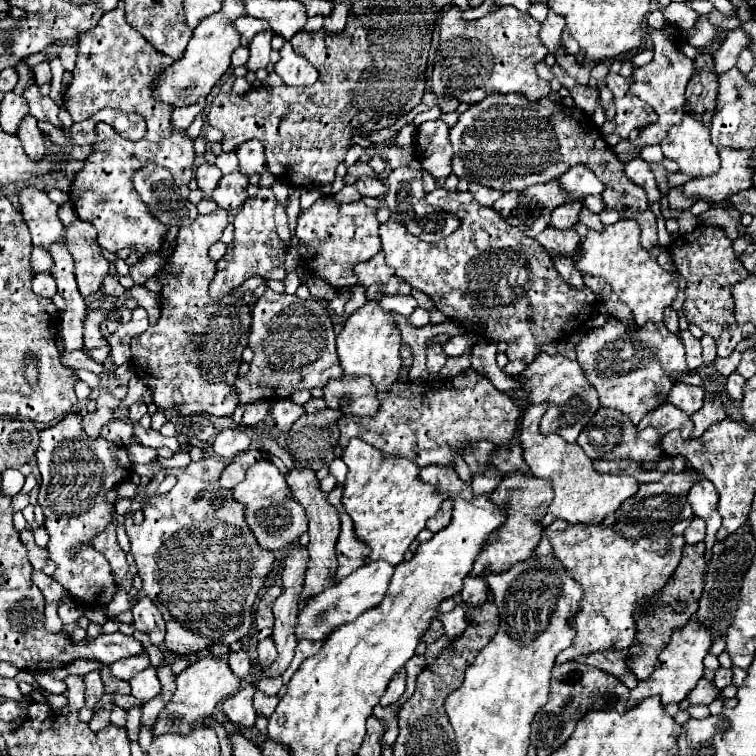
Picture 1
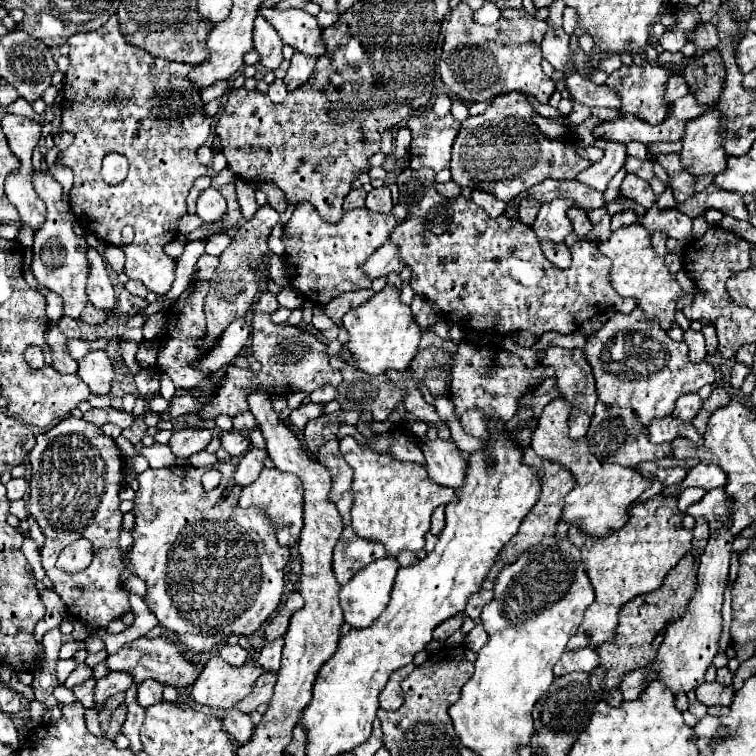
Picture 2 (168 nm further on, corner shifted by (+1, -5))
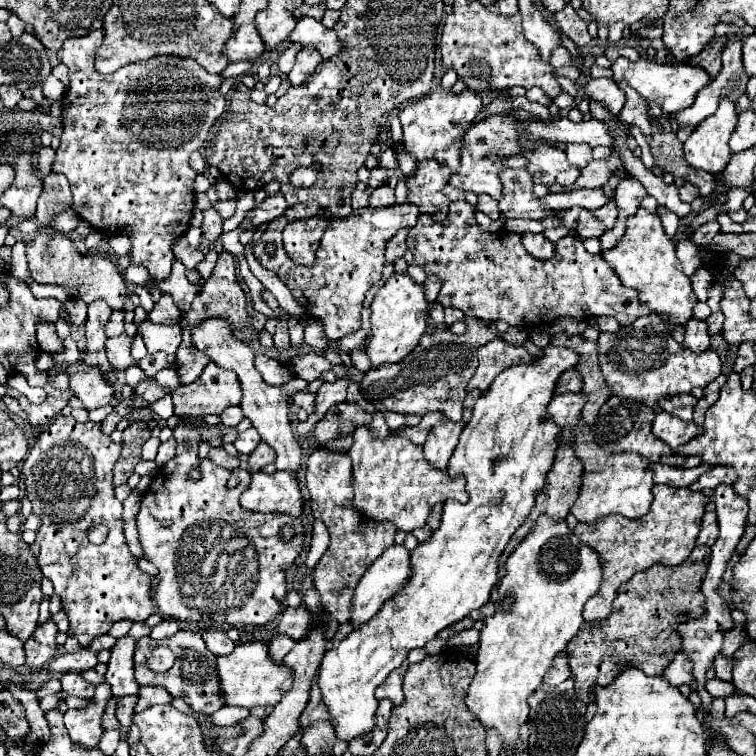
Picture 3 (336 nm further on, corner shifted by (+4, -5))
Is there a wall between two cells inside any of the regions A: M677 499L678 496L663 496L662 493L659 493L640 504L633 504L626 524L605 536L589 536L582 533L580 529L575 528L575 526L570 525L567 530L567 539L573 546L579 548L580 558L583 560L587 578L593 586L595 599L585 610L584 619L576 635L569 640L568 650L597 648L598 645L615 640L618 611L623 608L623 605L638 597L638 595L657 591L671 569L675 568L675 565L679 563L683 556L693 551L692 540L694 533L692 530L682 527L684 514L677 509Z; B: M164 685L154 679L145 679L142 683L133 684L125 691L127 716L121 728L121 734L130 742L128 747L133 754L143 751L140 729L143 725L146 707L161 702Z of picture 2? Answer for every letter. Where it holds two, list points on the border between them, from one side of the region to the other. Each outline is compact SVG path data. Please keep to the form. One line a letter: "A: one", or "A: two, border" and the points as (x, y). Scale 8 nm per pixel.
A: one
B: two, border (137, 684), (135, 698), (145, 708)

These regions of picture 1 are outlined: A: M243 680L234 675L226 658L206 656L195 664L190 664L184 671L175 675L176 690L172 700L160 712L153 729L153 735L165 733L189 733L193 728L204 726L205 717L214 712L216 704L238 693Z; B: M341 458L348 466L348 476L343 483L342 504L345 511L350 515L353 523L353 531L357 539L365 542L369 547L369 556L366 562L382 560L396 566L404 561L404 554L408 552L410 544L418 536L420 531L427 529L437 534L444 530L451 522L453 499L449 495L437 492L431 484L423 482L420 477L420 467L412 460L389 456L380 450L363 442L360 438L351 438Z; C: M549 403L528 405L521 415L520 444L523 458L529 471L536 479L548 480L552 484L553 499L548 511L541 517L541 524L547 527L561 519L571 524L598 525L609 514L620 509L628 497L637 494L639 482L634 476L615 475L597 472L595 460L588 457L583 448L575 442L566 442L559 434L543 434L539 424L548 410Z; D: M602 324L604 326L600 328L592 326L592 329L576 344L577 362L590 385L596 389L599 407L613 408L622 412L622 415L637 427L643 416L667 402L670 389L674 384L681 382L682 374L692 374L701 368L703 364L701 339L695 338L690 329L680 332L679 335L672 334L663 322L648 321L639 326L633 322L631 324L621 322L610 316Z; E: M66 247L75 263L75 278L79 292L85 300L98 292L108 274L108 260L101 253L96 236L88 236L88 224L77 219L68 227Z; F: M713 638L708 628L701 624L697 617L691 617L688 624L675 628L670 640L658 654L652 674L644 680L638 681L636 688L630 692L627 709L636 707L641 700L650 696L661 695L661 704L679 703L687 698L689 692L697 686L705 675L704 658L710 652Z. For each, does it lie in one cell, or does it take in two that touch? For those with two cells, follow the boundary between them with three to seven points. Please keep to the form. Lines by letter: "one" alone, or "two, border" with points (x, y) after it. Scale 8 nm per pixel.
A: one
B: two, border (448, 499), (439, 506), (435, 514), (426, 522), (426, 528)
C: one
D: two, border (679, 335), (684, 346), (686, 365), (693, 372)
E: one
F: one

